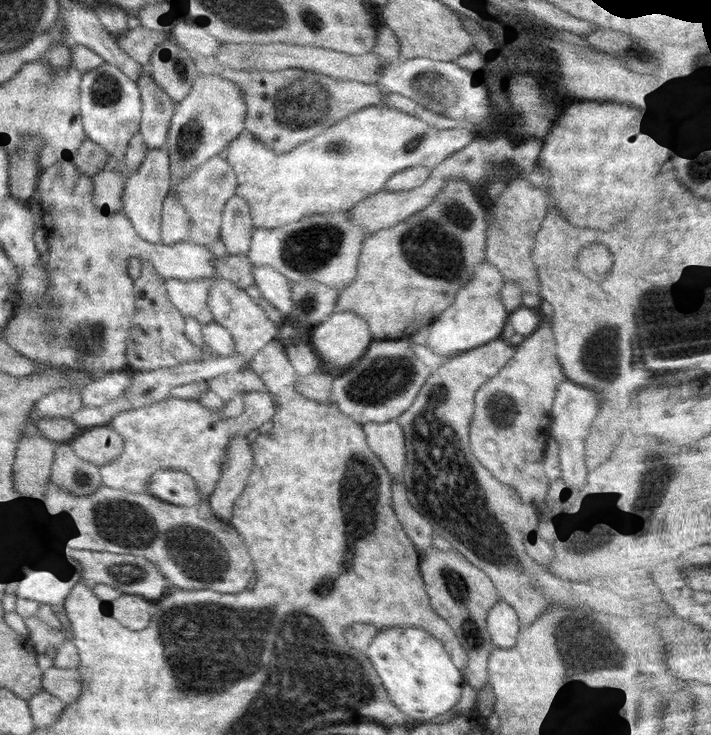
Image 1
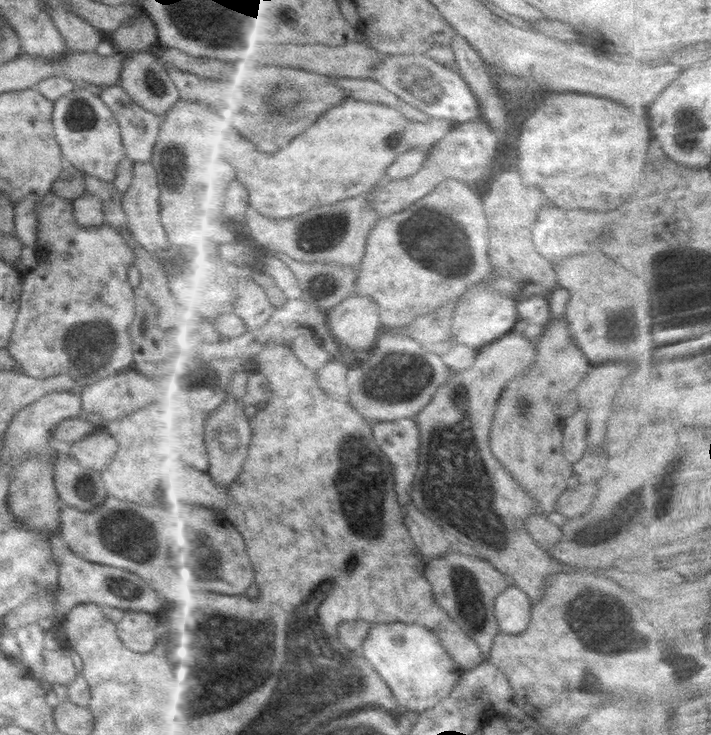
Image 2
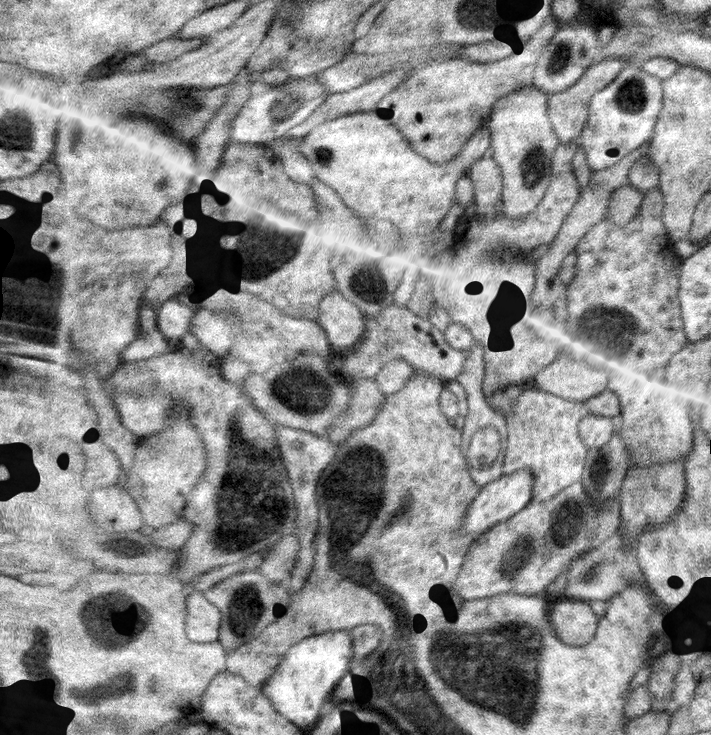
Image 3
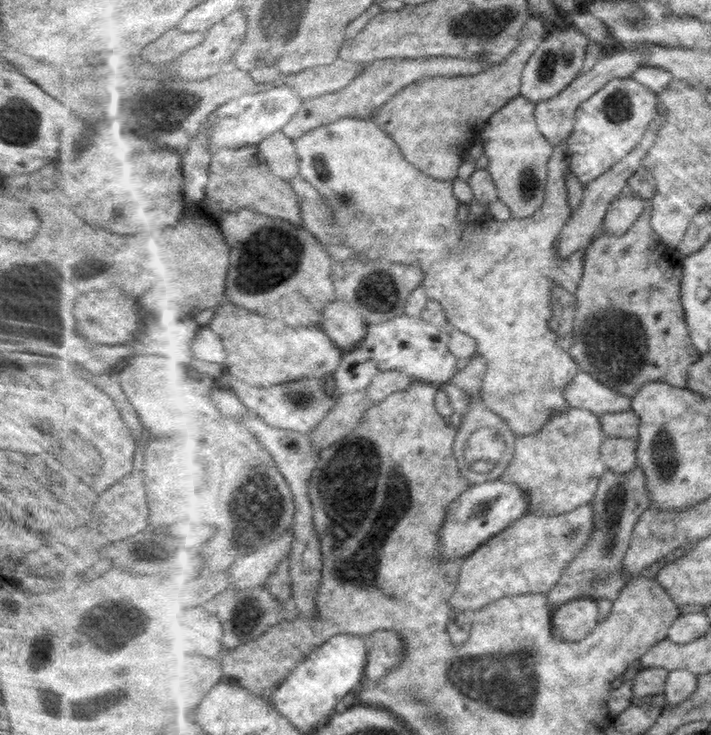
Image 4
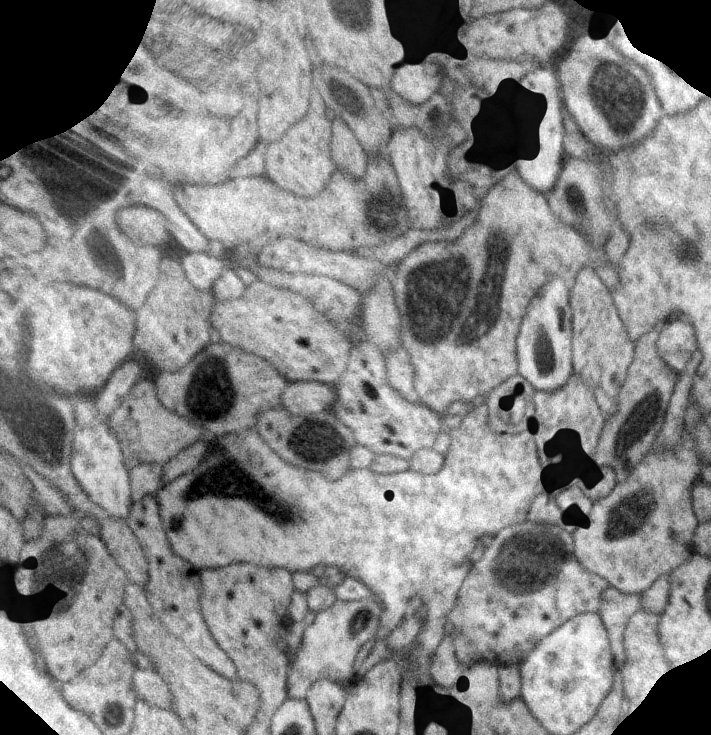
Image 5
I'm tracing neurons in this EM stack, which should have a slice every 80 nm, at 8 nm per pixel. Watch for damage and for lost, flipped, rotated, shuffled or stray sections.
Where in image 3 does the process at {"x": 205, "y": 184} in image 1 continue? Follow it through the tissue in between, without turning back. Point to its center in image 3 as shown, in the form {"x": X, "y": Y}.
{"x": 485, "y": 176}

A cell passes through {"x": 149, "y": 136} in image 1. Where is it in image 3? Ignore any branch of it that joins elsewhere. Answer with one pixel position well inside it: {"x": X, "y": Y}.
{"x": 568, "y": 110}

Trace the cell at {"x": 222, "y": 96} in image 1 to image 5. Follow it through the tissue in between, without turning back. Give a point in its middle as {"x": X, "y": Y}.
{"x": 330, "y": 645}

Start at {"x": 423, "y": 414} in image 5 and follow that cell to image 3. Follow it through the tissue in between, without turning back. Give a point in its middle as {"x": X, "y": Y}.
{"x": 421, "y": 345}

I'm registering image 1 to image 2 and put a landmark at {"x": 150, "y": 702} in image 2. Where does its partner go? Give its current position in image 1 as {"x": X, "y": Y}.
{"x": 143, "y": 674}

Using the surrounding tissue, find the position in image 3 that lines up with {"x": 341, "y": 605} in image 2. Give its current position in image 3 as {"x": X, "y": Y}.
{"x": 370, "y": 612}

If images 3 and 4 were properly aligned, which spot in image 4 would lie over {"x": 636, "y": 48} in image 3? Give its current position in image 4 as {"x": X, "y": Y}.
{"x": 623, "y": 59}

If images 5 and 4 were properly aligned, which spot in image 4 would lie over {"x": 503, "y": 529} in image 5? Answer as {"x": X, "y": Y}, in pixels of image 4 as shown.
{"x": 569, "y": 353}

